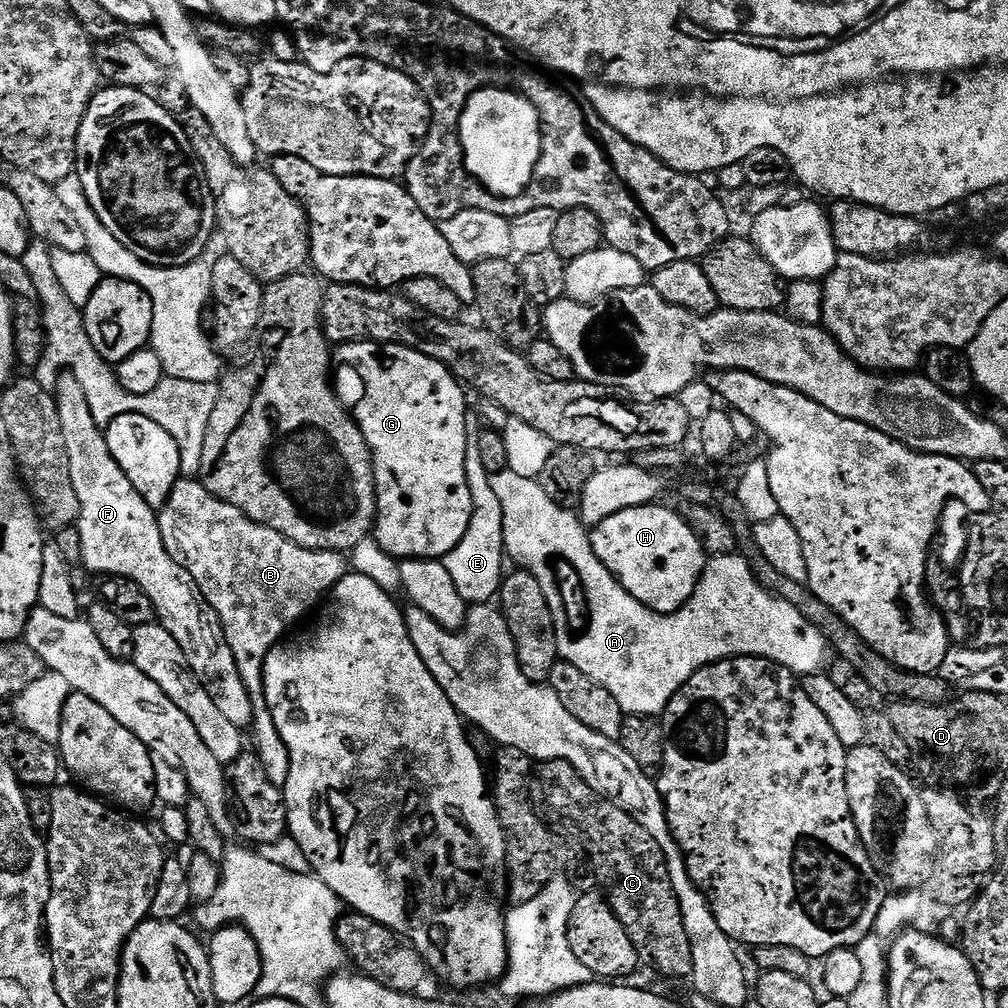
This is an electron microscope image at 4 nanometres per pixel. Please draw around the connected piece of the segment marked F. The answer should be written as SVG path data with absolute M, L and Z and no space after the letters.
M71 374L61 375L56 381L54 395L70 458L70 478L74 478L74 494L78 494L80 503L80 556L84 559L85 566L92 572L104 572L100 574L105 577L121 576L138 582L138 586L142 586L142 590L150 594L150 602L154 602L159 623L163 624L166 630L170 630L170 634L174 634L174 642L182 646L190 670L198 678L198 682L202 682L206 694L210 694L210 699L214 701L214 706L218 706L219 712L230 722L234 722L234 726L241 730L247 729L252 723L250 694L242 682L242 674L238 674L238 662L234 662L234 650L230 650L230 642L226 642L220 615L206 602L202 590L196 585L191 574L166 550L166 542L162 542L157 509L151 508L144 501L142 494L134 490L130 478L126 478L118 462L114 462L105 429L95 421L82 384Z

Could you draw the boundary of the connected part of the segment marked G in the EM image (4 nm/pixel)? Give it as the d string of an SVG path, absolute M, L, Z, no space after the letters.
M359 340L357 344L342 344L335 349L334 360L337 365L349 364L356 368L360 375L360 380L364 383L364 393L360 396L360 401L354 407L356 424L362 430L366 442L372 451L372 465L376 467L376 522L374 525L374 537L380 544L382 551L397 561L402 560L440 560L450 554L452 550L463 540L463 536L470 526L472 518L472 502L470 486L467 485L466 474L466 450L467 432L466 416L470 411L470 405L464 401L465 389L461 381L452 374L452 369L446 367L442 362L430 358L413 348L407 348L405 344L378 344L371 340Z

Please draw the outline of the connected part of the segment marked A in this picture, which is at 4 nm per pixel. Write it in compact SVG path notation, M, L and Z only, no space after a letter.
M505 470L491 473L491 480L493 490L502 506L504 550L507 559L509 561L510 559L517 560L520 563L517 565L523 571L529 572L538 582L538 586L542 586L542 594L546 594L546 606L550 606L550 614L554 618L554 630L558 638L560 660L570 666L578 666L578 670L582 670L582 674L586 674L586 678L590 678L594 682L598 682L598 686L610 690L610 694L614 694L618 706L622 706L622 710L627 715L659 717L663 713L664 707L670 702L670 698L674 698L676 691L698 670L702 670L708 664L717 664L719 660L730 660L734 656L757 656L763 660L769 660L775 664L782 665L786 670L790 670L800 678L817 675L829 663L830 647L826 637L810 621L807 621L790 602L766 591L756 580L752 566L747 563L742 555L733 554L731 556L711 557L704 565L704 573L694 590L694 594L686 601L683 608L676 612L655 612L646 606L642 606L642 602L638 602L638 598L631 596L610 574L610 570L606 570L606 566L598 558L598 554L594 554L594 546L592 545L589 529L580 521L579 515L571 507L554 503L550 498L550 494L546 494L546 490L542 490L539 479L522 478L522 474L514 474Z

